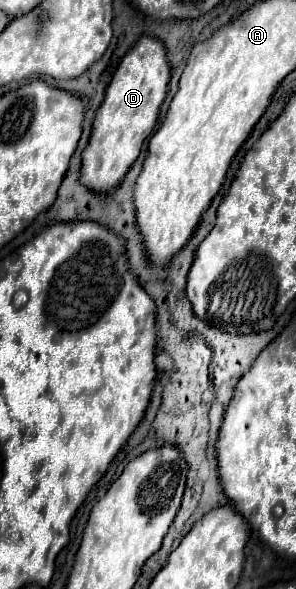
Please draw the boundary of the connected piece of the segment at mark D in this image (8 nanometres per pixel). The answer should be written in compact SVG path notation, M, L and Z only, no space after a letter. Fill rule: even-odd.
M141 37L123 57L105 91L105 99L93 119L93 133L83 151L81 183L93 193L113 191L139 157L145 139L151 135L161 103L167 95L171 67L167 63L165 45L153 37Z

